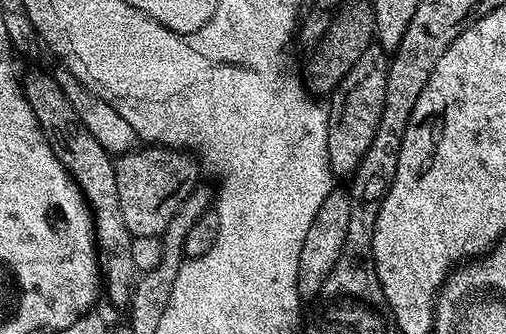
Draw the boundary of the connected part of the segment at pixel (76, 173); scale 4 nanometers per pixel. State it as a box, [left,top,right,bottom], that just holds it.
[23,72,135,306]

